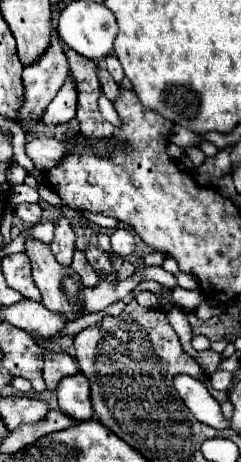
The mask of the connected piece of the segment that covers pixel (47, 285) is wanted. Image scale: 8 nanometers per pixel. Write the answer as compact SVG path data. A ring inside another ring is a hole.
M29 238L27 244L25 244L25 252L31 258L33 280L35 280L35 286L39 288L39 292L41 292L41 304L51 312L61 314L65 318L65 324L69 324L69 322L77 320L79 316L83 316L83 310L85 310L83 284L81 284L81 278L77 276L77 272L73 268L59 266L59 262L55 262L55 256L51 254L49 246L41 240Z

